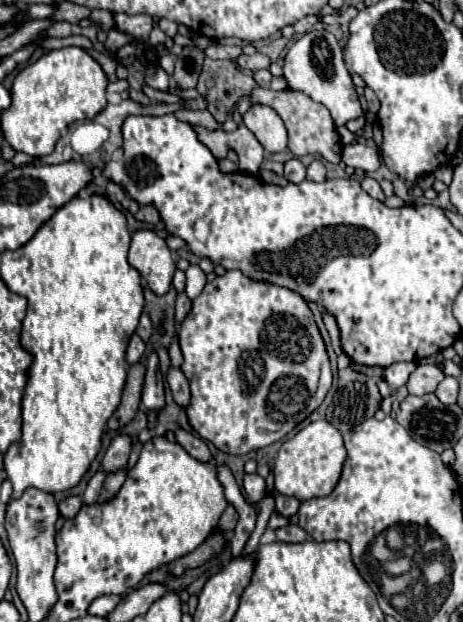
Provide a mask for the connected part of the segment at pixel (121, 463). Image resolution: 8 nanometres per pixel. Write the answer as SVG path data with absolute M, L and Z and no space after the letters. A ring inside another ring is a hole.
M116 436L116 438L112 440L110 448L106 450L100 468L102 468L106 474L112 474L112 472L122 470L122 468L126 466L126 462L128 462L130 450L132 450L132 438L130 438L130 436Z

